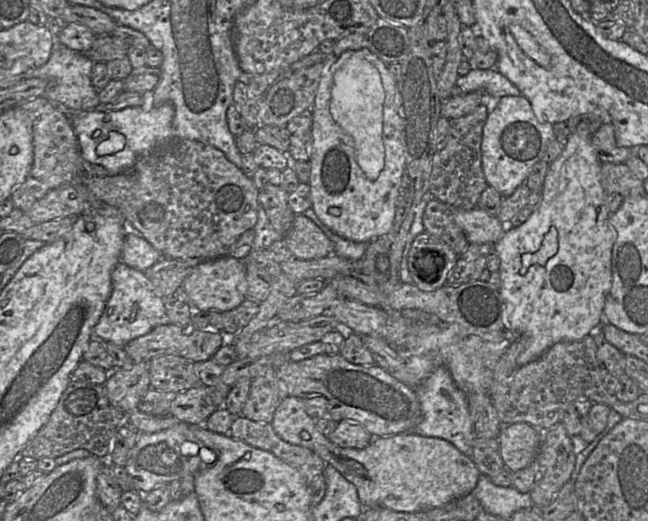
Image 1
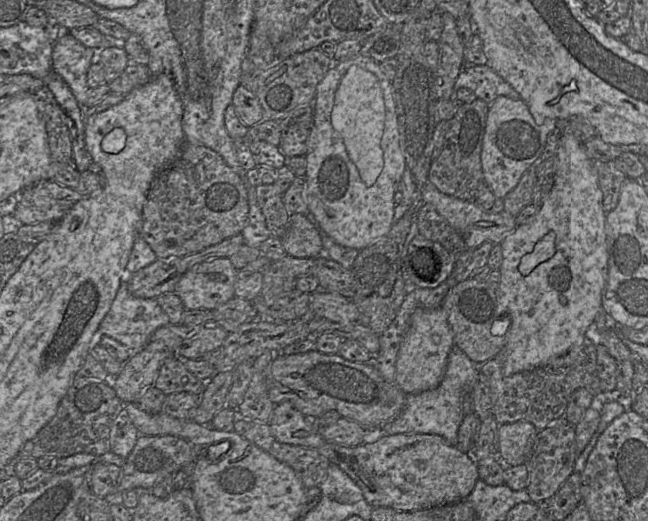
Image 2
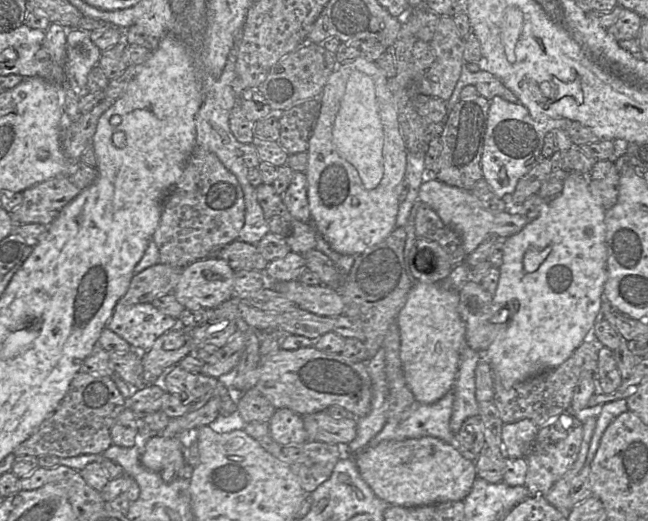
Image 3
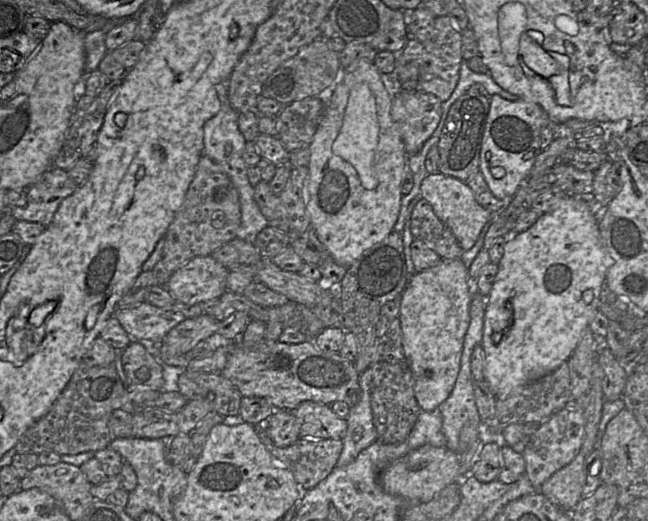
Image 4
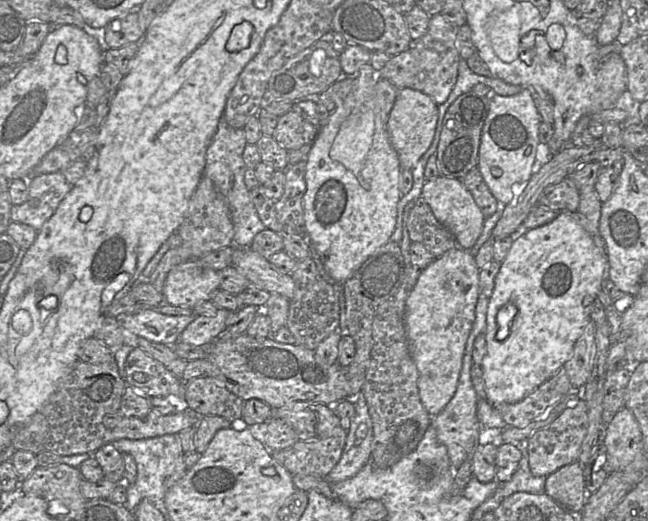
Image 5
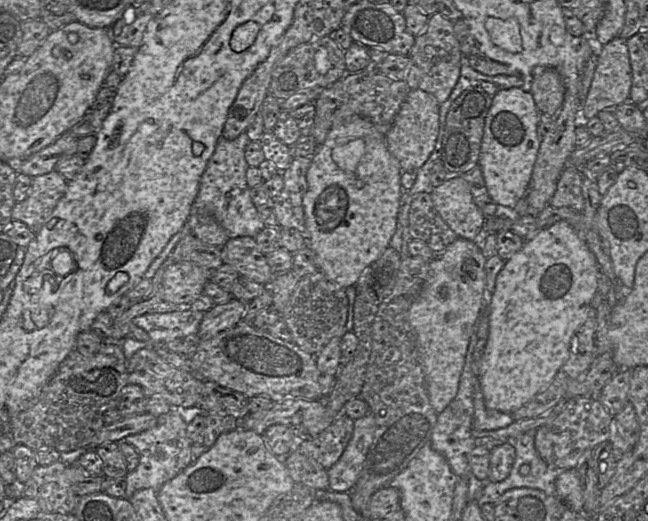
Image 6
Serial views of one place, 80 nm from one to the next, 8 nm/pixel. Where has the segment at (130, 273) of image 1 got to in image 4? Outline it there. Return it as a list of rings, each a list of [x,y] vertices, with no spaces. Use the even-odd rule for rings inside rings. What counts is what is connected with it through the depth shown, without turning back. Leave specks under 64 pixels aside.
[[[147,302],[128,308],[117,308],[114,317],[128,336],[140,341],[147,339],[159,345],[167,333],[184,321],[182,314],[164,310]]]

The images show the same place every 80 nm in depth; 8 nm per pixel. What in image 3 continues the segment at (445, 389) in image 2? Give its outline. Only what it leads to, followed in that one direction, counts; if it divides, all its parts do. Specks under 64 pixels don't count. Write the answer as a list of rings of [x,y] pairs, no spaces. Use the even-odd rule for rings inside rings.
[[[453,389],[433,404],[414,402],[400,418],[387,421],[380,433],[363,449],[375,447],[383,441],[402,441],[421,437],[435,437],[447,444],[455,445],[456,436],[449,427],[453,402]]]

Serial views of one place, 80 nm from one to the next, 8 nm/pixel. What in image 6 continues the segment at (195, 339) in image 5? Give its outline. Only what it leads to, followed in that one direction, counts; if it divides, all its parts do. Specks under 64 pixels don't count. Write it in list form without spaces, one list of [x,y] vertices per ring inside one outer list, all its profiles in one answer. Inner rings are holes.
[[[232,298],[225,304],[215,304],[204,316],[199,325],[197,337],[206,339],[217,333],[233,327],[242,321],[246,309],[246,302]]]

